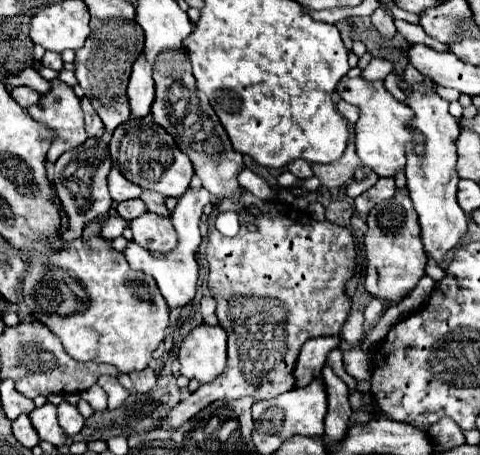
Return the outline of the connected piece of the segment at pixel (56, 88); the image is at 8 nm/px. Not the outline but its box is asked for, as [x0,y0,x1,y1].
[28,79,88,163]

